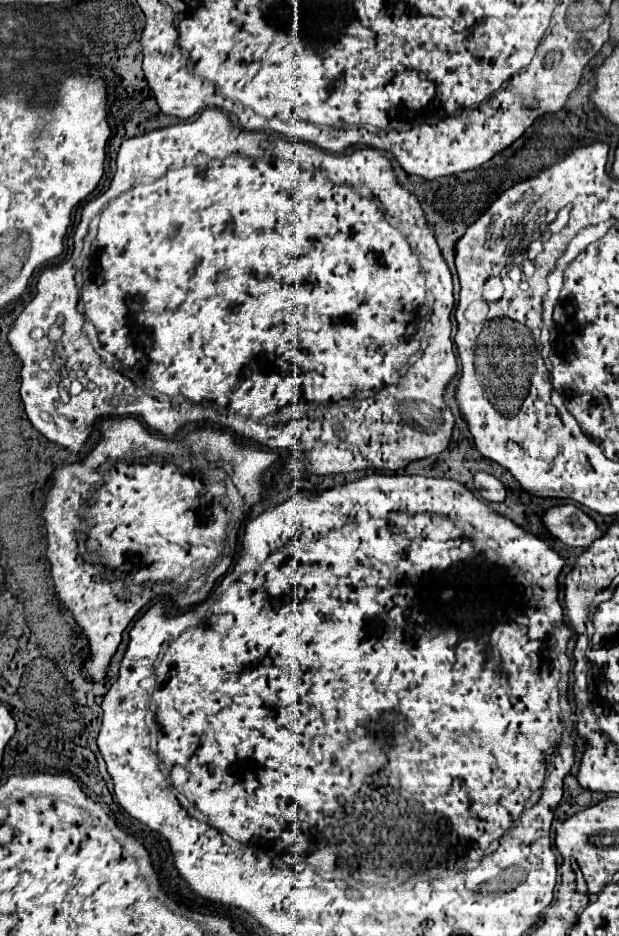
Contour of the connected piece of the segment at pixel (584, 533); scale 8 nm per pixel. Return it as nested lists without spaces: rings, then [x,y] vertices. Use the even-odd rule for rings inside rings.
[[[554,504],[542,512],[540,520],[552,536],[568,546],[588,548],[602,534],[596,522],[574,504]]]

